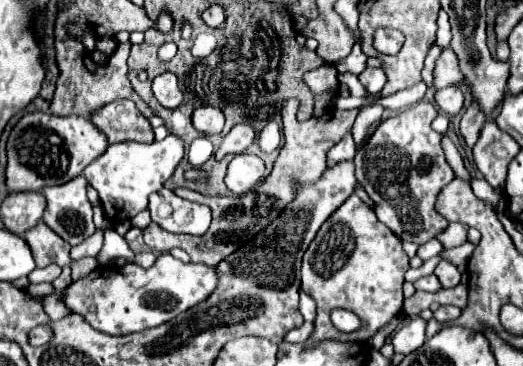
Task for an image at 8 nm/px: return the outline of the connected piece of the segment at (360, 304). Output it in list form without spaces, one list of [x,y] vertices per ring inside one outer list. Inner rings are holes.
[[[350,196],[340,208],[336,208],[336,214],[332,214],[332,218],[324,222],[324,226],[318,230],[316,238],[312,240],[302,260],[302,290],[310,294],[318,304],[314,332],[306,340],[304,348],[312,348],[324,340],[340,340],[340,342],[368,340],[380,326],[390,322],[402,310],[402,300],[404,300],[402,284],[404,284],[406,270],[408,270],[408,254],[402,250],[400,240],[376,218],[376,214],[358,196]],[[334,308],[344,308],[354,312],[362,320],[362,326],[356,332],[348,332],[348,334],[336,330],[336,326],[330,320],[330,312]]]

